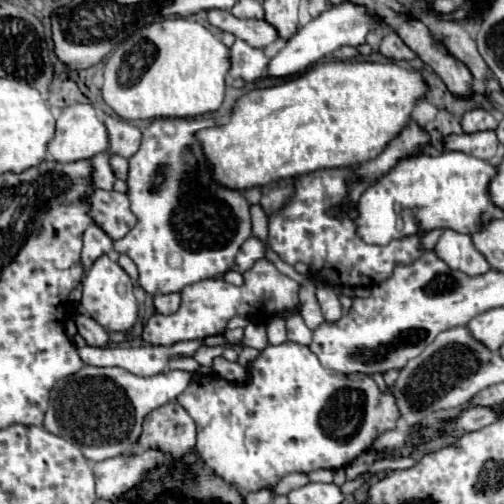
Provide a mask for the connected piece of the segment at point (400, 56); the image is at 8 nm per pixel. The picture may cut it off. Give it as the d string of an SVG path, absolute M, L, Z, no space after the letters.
M388 32L384 38L382 38L382 44L380 44L380 54L384 54L388 60L414 60L416 54L402 42L402 38L396 34L396 32Z

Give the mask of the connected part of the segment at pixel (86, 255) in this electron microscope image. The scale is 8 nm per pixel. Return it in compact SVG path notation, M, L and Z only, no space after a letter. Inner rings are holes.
M90 224L84 232L84 248L82 248L82 264L84 270L88 270L94 260L108 254L112 250L112 240L106 236L104 230L100 230L96 224Z

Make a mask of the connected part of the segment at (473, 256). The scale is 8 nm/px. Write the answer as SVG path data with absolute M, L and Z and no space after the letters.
M444 230L440 240L436 242L434 252L450 268L466 272L468 276L480 276L490 270L488 260L474 248L474 242L468 234Z

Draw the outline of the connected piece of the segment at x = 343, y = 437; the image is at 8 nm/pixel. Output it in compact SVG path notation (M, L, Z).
M296 342L266 346L248 372L254 372L254 376L252 384L248 382L246 386L230 384L228 380L212 376L212 372L200 374L190 382L190 388L178 396L180 406L196 422L198 456L210 470L214 470L242 494L272 486L282 476L292 472L308 474L318 468L344 468L362 452L366 452L382 432L396 428L400 412L392 390L380 392L378 384L370 376L362 380L350 380L344 374L324 368L308 346Z

